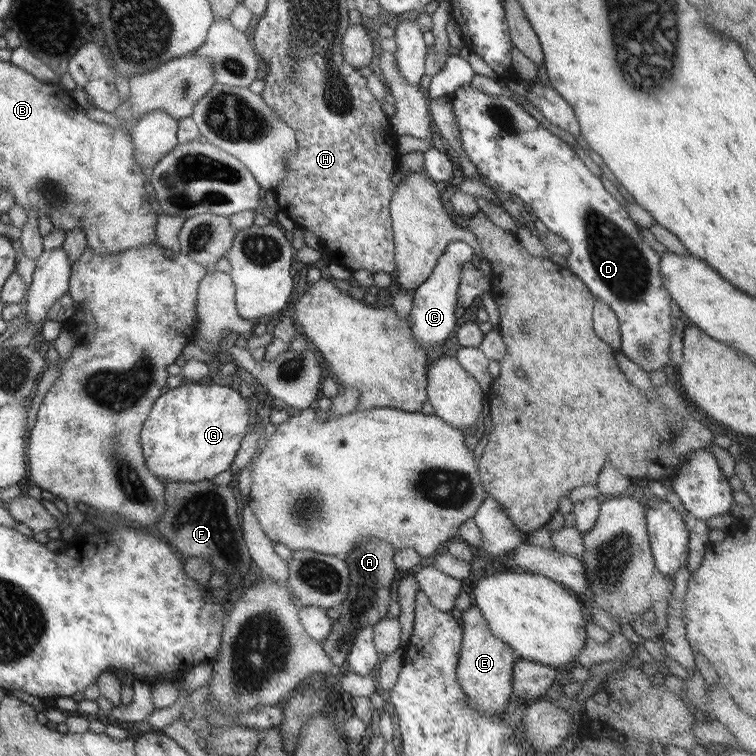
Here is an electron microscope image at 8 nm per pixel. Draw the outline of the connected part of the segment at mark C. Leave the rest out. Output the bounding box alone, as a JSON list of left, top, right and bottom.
[411,241,474,357]

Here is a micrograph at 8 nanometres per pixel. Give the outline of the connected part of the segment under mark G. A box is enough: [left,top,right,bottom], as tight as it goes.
[140,382,250,483]

